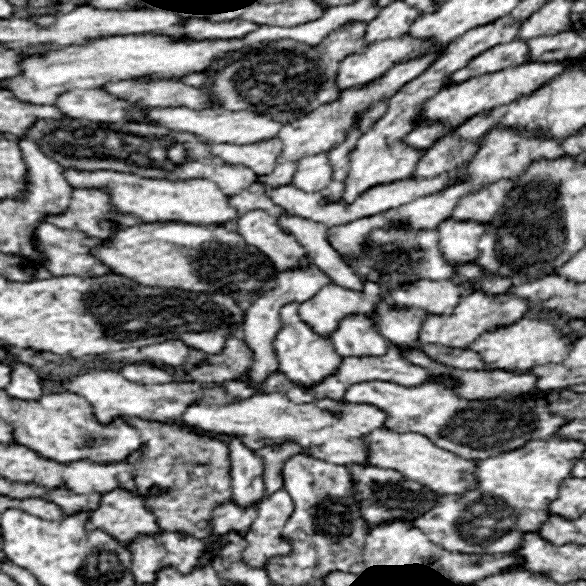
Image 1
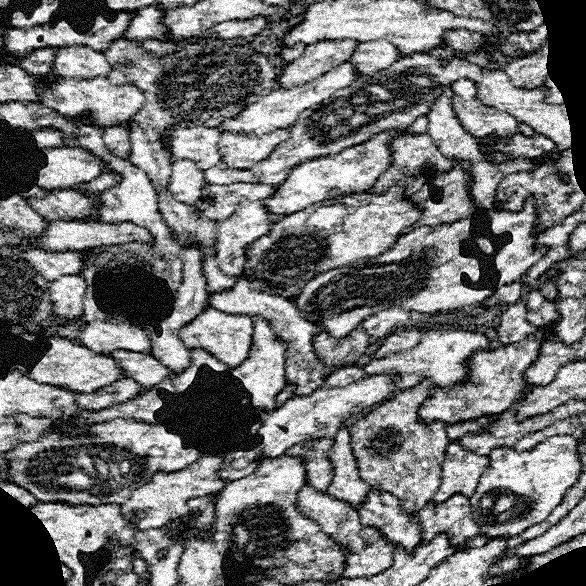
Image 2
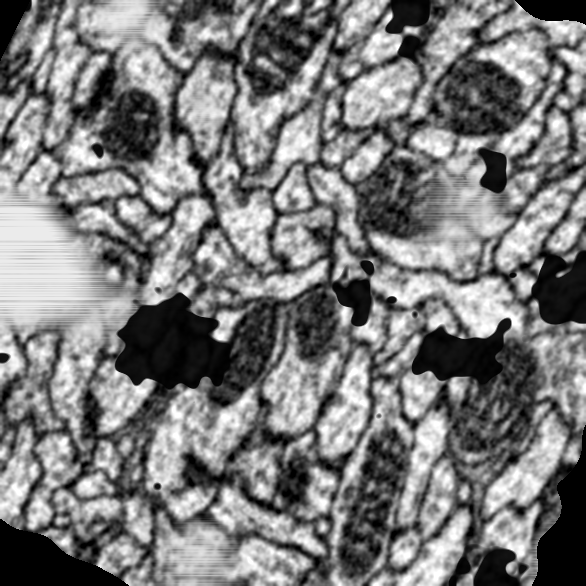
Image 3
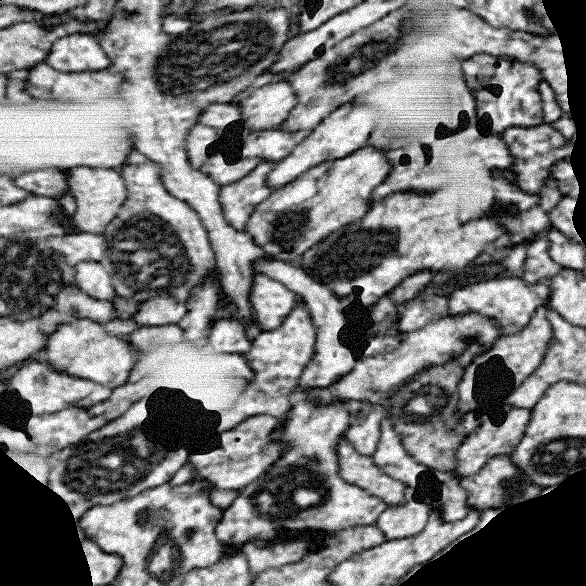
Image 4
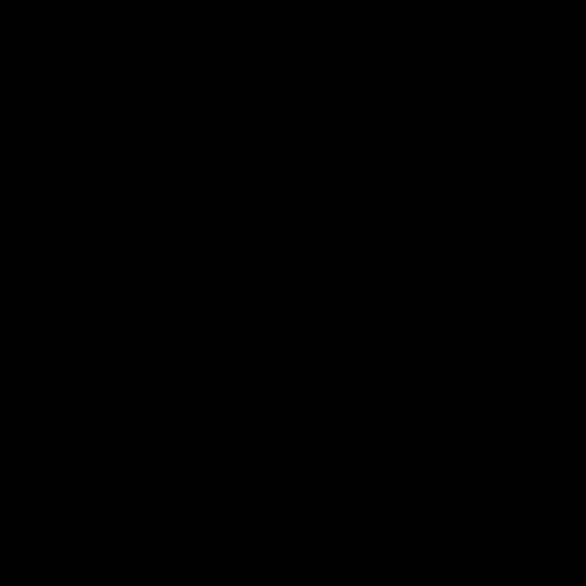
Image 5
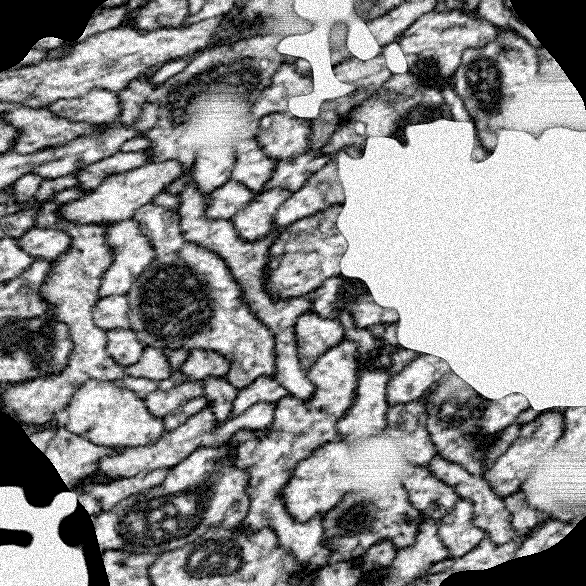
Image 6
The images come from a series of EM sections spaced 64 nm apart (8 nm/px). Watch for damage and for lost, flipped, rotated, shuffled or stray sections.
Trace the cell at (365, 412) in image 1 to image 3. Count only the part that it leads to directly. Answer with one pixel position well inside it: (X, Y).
(170, 256)

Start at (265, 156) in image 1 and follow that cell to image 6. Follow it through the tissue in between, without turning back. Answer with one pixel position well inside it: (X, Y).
(284, 137)

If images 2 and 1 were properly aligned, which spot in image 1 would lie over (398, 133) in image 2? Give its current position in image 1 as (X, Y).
(102, 182)

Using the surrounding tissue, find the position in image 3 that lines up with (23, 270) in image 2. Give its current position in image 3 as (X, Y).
(485, 125)

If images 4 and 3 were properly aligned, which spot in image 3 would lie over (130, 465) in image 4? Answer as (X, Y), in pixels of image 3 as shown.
(277, 35)

